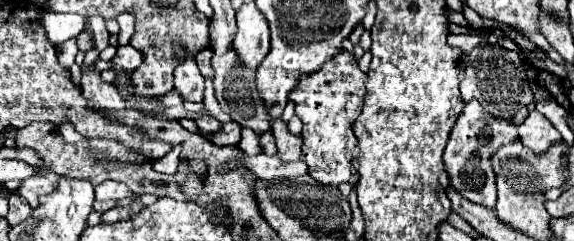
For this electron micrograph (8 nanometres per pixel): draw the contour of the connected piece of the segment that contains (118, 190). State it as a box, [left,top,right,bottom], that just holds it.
[94,182,132,202]

